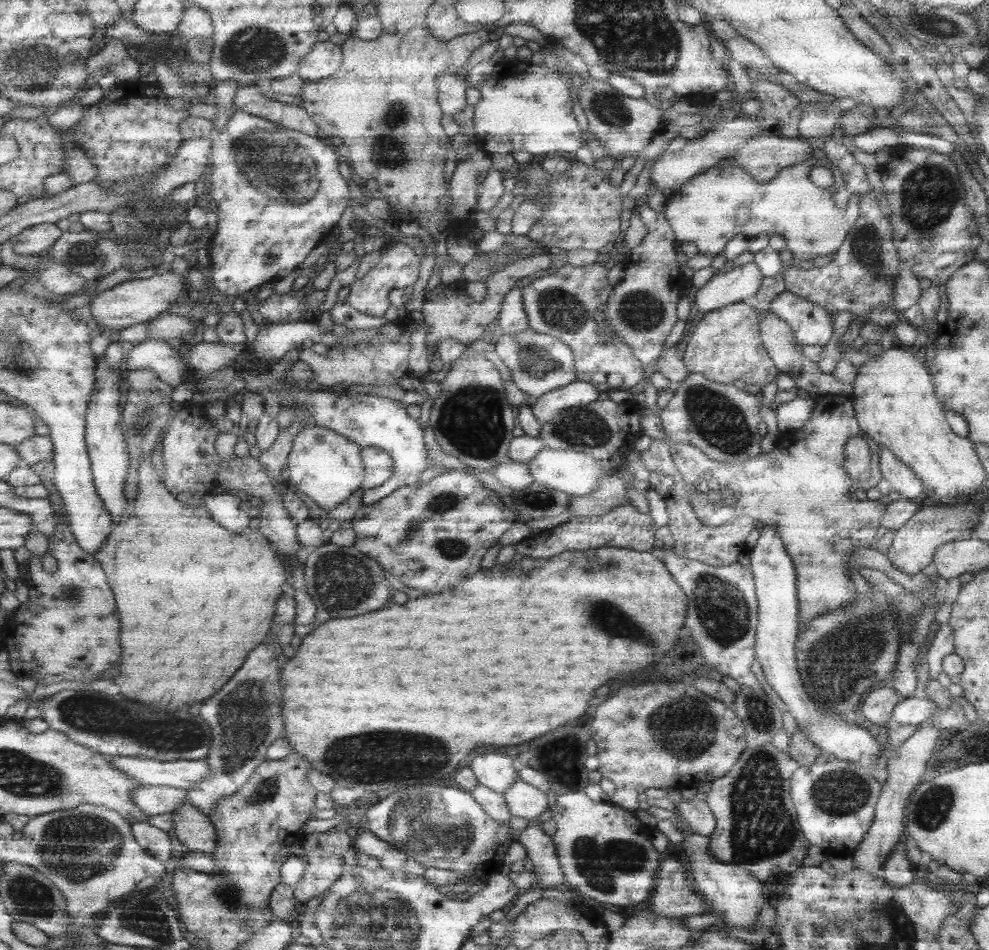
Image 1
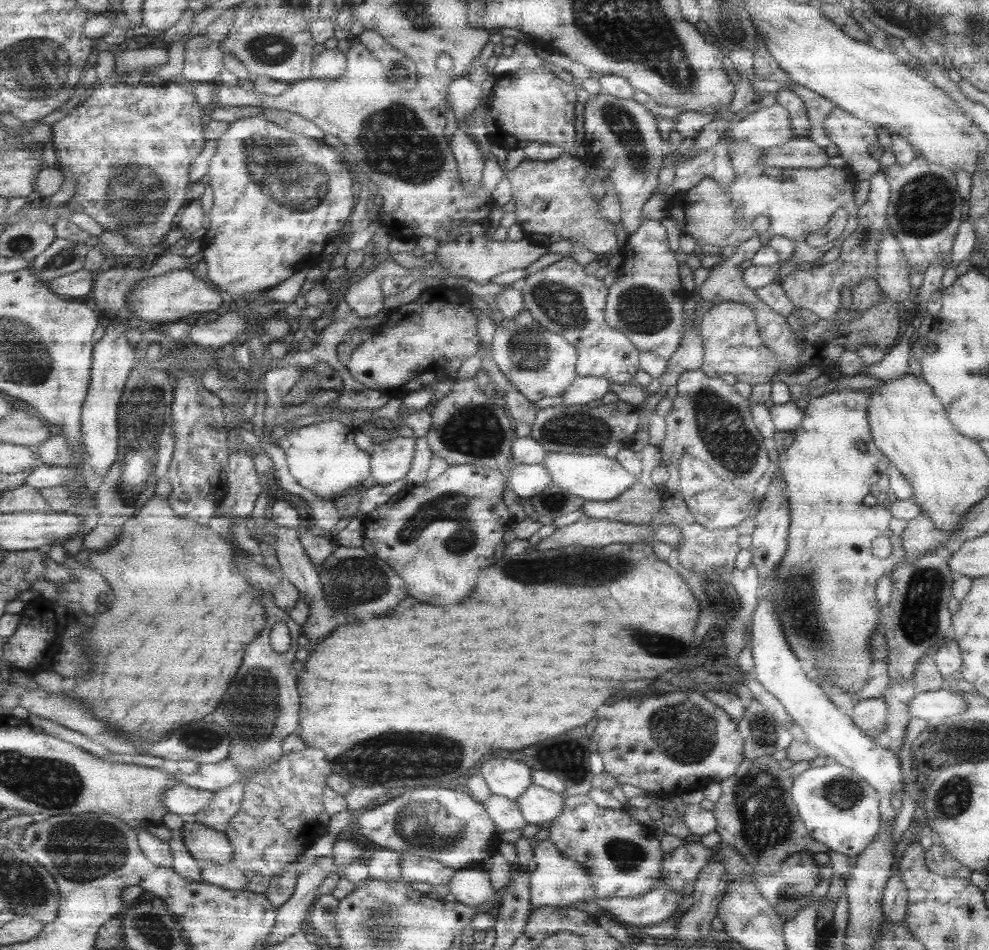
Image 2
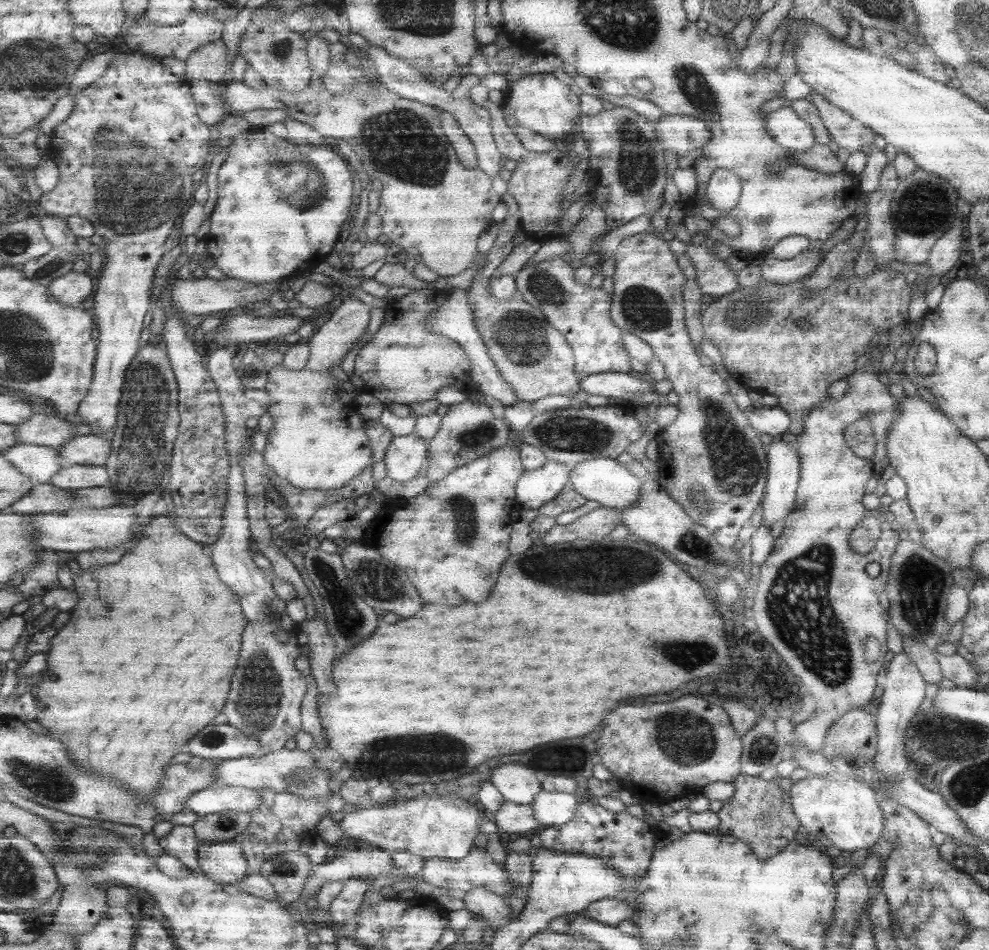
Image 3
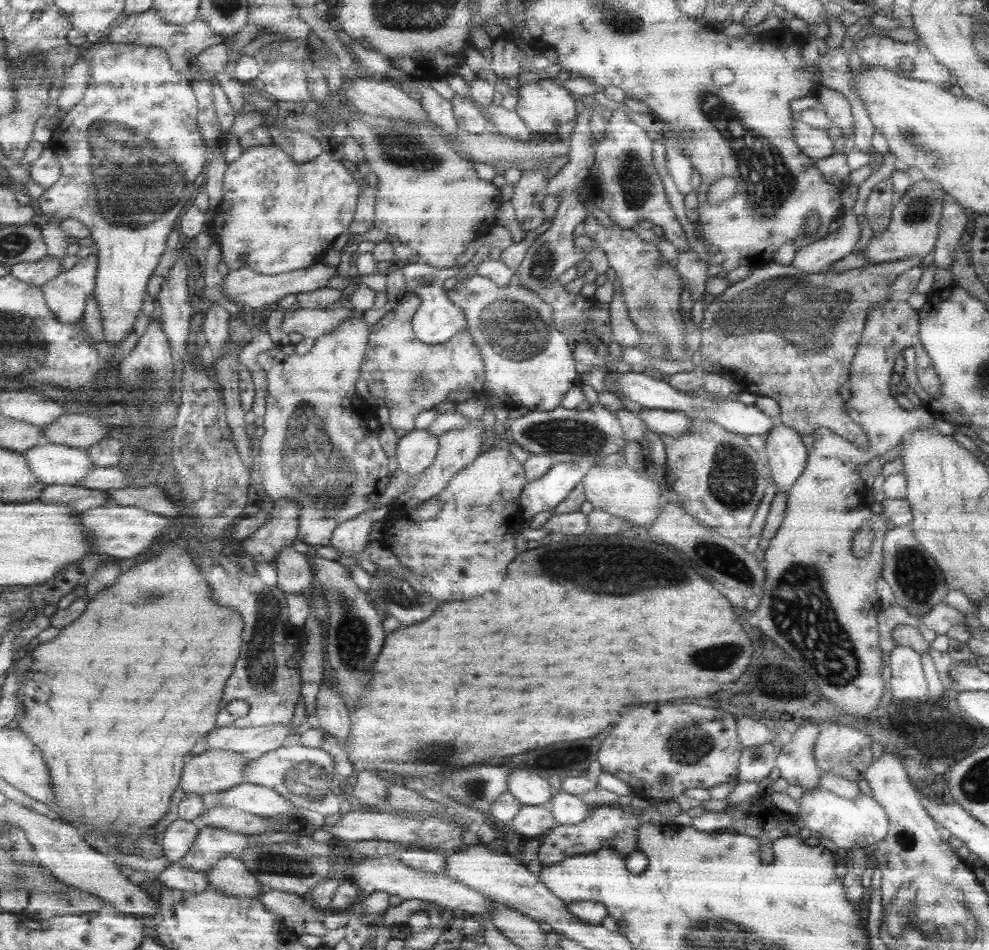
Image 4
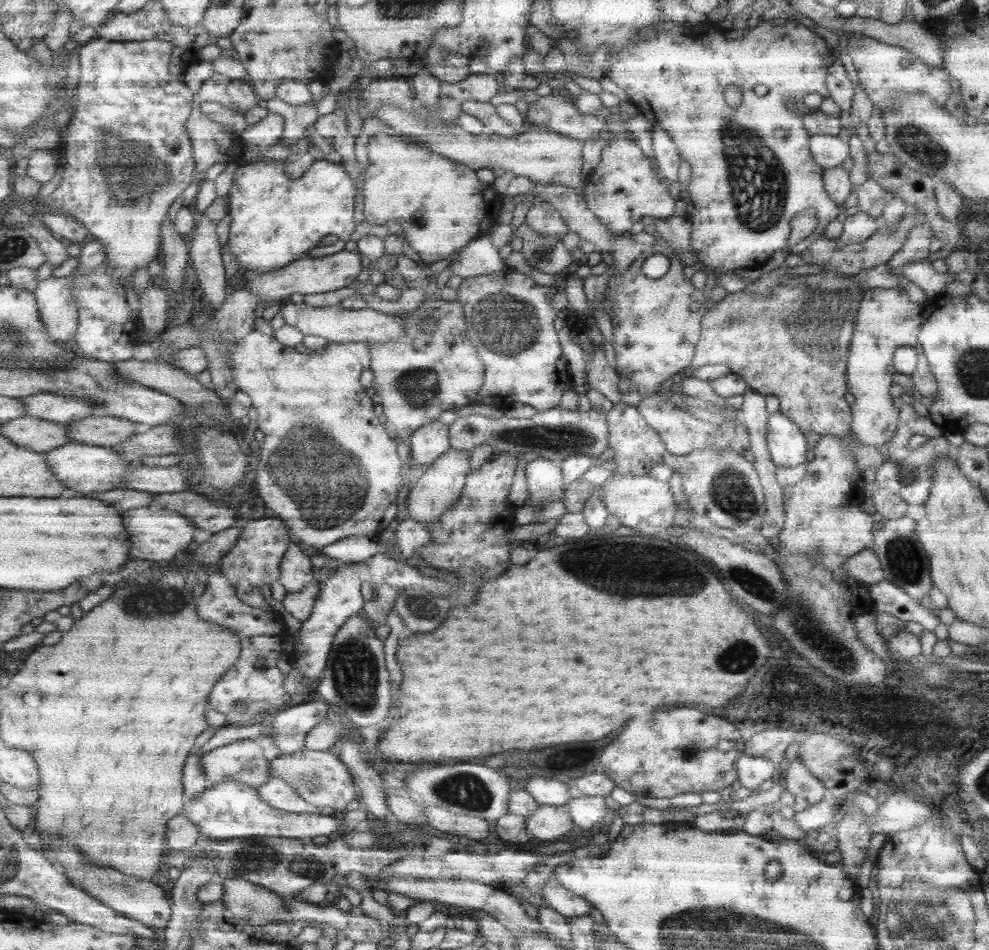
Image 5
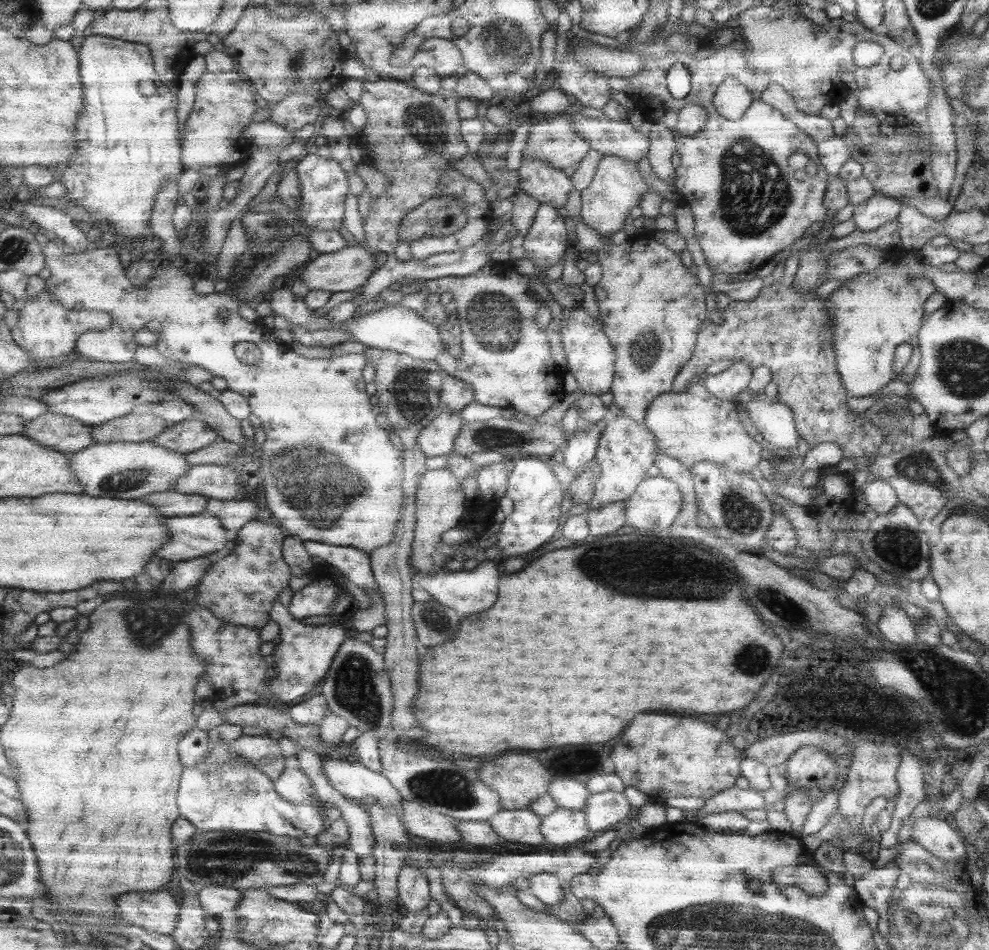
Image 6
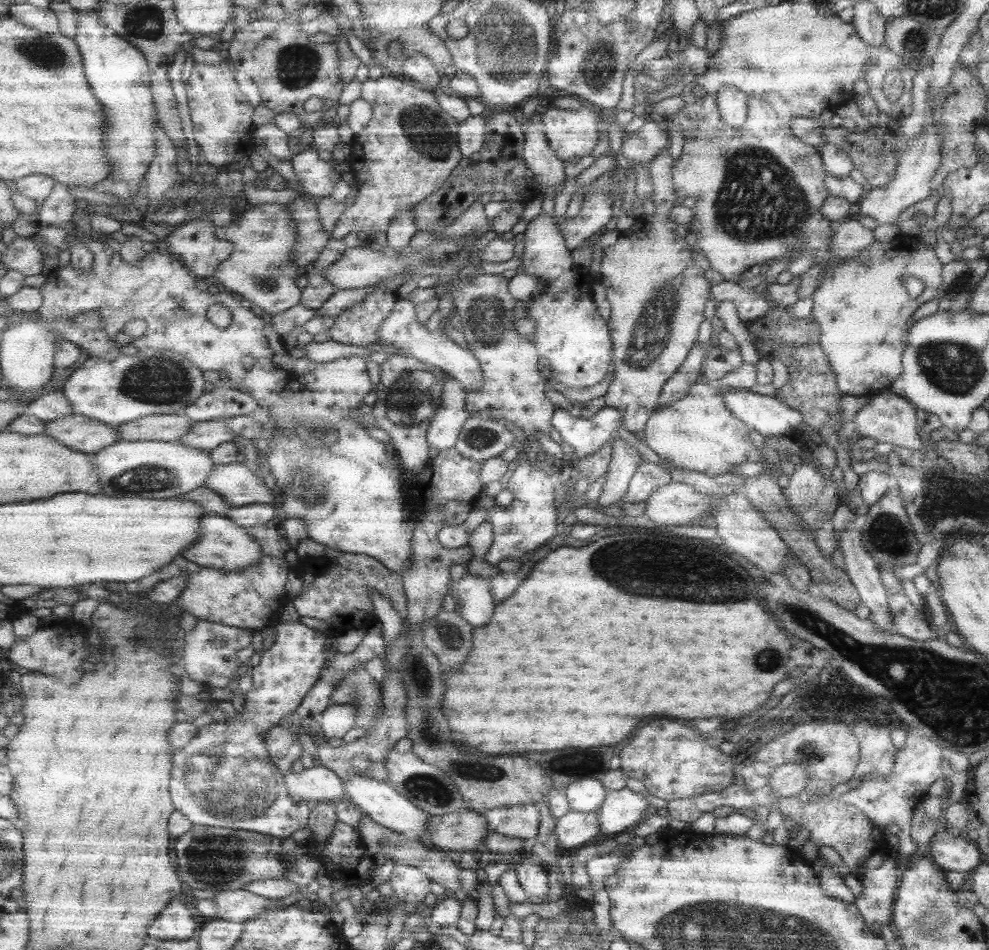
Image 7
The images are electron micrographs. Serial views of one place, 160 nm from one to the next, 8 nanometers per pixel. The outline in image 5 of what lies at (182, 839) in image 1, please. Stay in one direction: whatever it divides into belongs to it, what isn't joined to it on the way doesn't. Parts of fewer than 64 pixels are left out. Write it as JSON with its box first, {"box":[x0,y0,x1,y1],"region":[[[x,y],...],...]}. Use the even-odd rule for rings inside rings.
{"box":[223,876,292,923],"region":[[[236,876],[226,878],[223,886],[223,901],[235,916],[248,918],[253,912],[261,912],[271,914],[272,922],[279,923],[285,914],[292,915],[283,898],[264,886],[258,886]]]}

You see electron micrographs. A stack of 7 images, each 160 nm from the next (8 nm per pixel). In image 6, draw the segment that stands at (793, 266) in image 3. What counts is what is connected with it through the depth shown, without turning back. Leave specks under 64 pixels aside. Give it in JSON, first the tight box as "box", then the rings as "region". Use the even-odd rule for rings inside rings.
{"box":[850,192,900,232],"region":[[[874,192],[866,201],[854,206],[850,220],[857,232],[875,231],[885,222],[897,218],[900,207],[898,200]]]}

